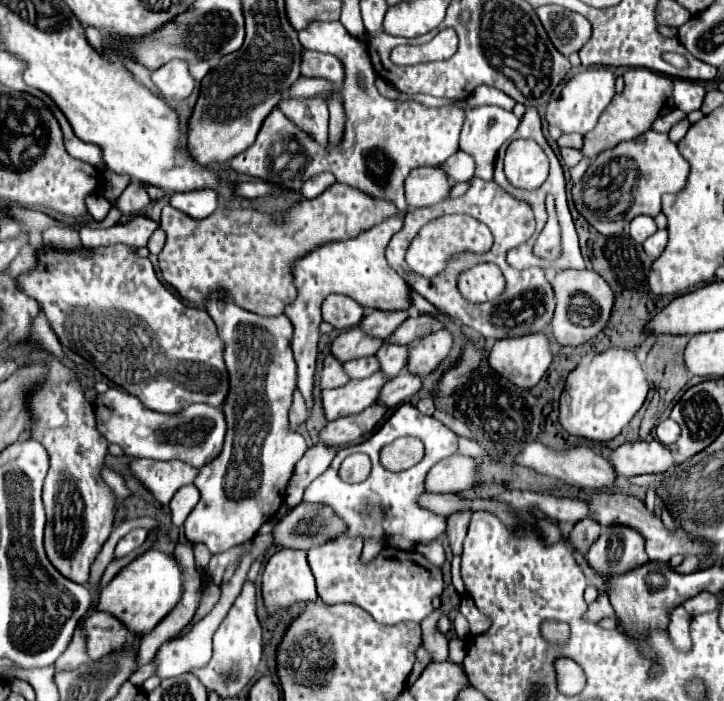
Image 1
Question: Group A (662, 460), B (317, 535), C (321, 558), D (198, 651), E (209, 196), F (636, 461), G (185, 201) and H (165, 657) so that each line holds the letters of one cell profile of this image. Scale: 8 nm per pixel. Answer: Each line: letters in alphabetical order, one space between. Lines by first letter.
A F
B
C
D H
E G

